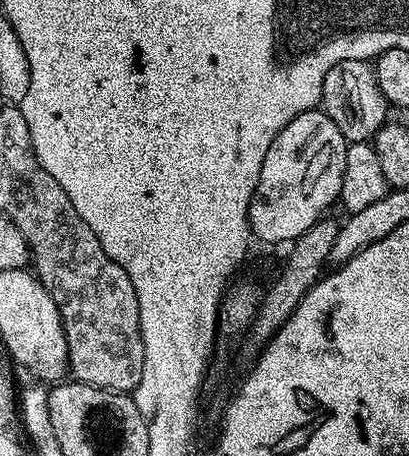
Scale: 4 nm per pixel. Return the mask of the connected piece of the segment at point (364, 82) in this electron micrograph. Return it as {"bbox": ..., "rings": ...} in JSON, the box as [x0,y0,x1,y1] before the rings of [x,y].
{"bbox":[320,59,391,143],"rings":[[[355,59],[335,63],[335,67],[327,71],[323,79],[320,108],[333,120],[335,127],[339,127],[339,131],[349,143],[372,142],[373,136],[386,124],[390,116],[388,113],[391,113],[389,100],[385,98],[377,82],[376,68],[369,61]]]}

